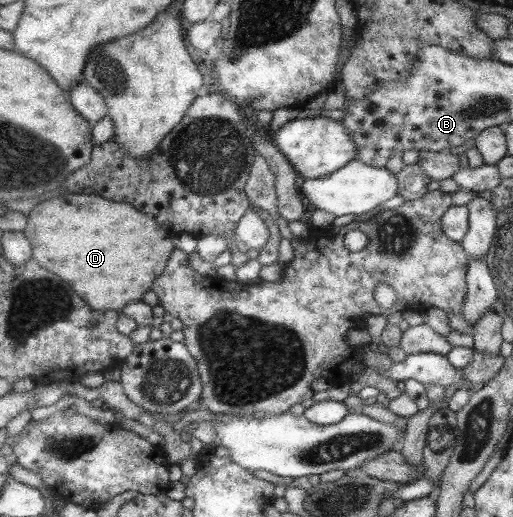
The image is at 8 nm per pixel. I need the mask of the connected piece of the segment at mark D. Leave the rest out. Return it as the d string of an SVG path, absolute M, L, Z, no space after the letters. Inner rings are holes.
M65 193L44 202L35 202L23 232L31 240L34 261L45 269L51 269L52 273L59 273L67 283L75 287L77 294L81 295L92 309L103 312L114 310L119 313L128 302L141 301L141 296L150 290L153 279L162 273L174 249L172 235L159 226L152 216L135 211L131 205L127 205L127 202L115 205L113 200L95 193L77 195Z

